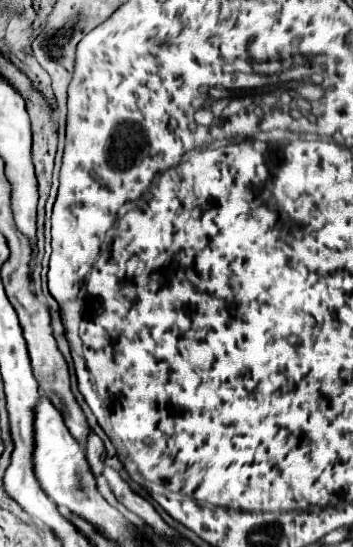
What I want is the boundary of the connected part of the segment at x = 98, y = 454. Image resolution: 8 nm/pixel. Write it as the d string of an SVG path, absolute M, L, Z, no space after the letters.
M94 431L88 433L84 451L86 451L86 457L88 457L88 463L90 463L92 473L98 477L102 473L102 463L104 463L104 457L106 457L106 449L104 449L102 439Z

